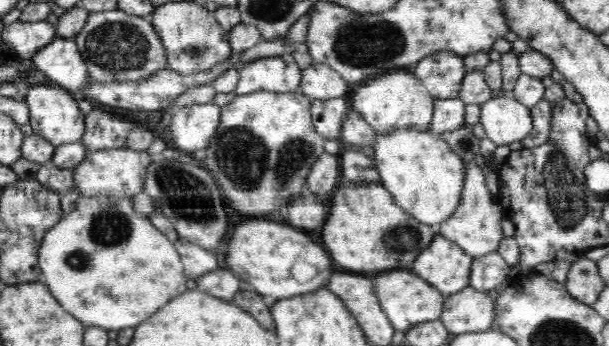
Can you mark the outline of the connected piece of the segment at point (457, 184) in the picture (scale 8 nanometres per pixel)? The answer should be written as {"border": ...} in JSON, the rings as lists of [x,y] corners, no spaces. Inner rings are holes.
{"border":[[[391,132],[387,136],[377,136],[374,153],[375,163],[381,175],[381,184],[393,193],[397,205],[403,207],[411,216],[429,226],[440,225],[451,218],[463,202],[463,188],[467,182],[467,164],[442,139],[436,138],[430,132]]]}

